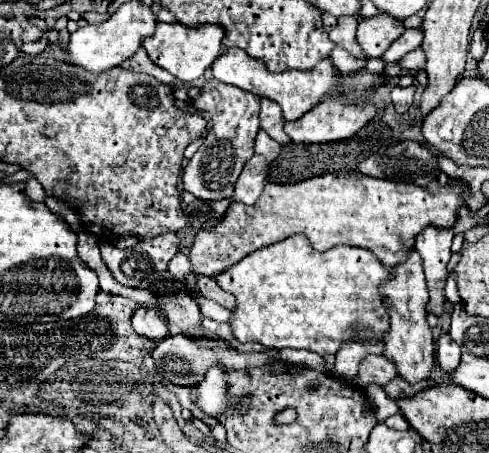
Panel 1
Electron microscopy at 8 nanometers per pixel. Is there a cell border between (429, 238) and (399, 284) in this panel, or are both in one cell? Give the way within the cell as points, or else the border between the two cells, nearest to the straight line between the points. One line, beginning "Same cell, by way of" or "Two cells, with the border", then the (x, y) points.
Two cells, with the border (413, 250), (416, 250), (417, 254), (421, 257), (421, 266), (423, 267), (426, 285), (428, 288), (429, 299), (426, 303), (427, 314)

